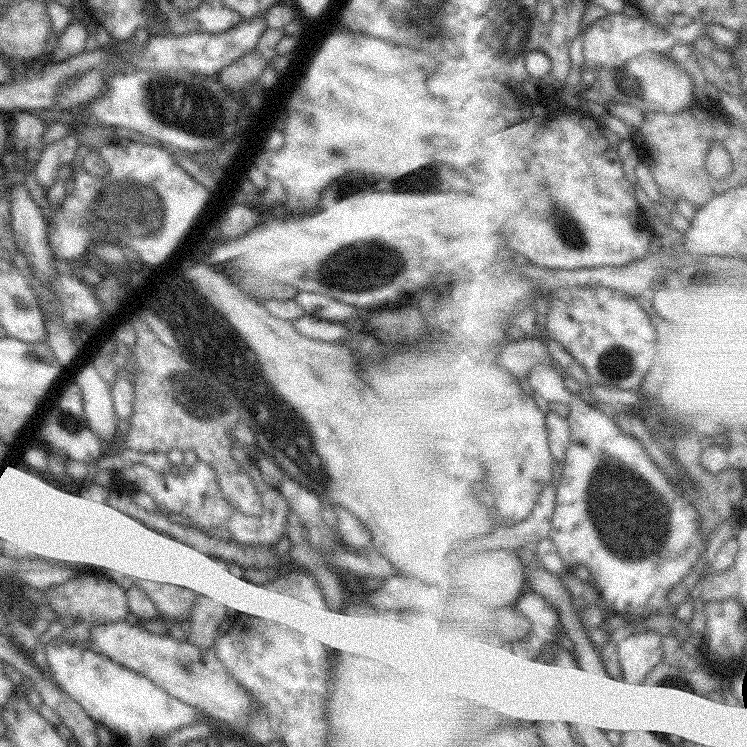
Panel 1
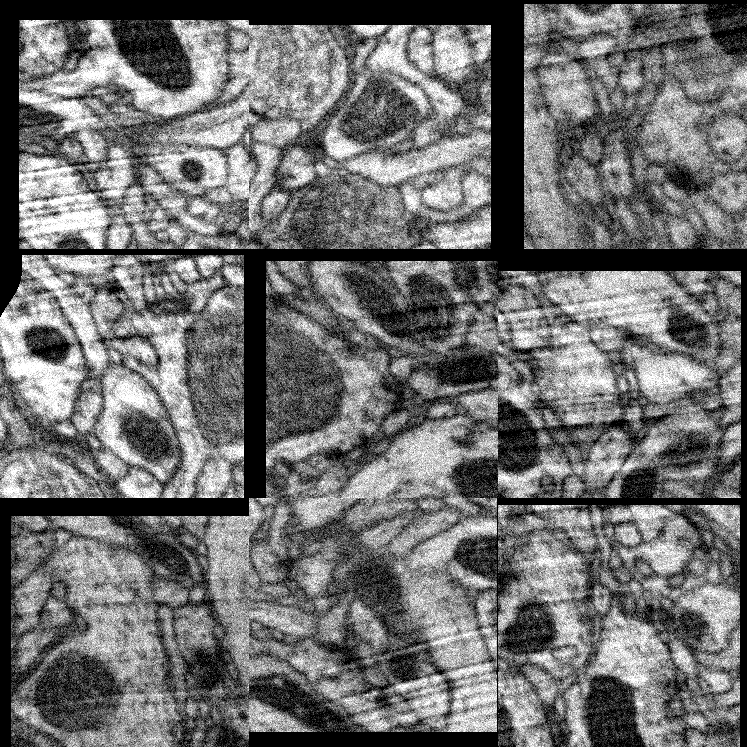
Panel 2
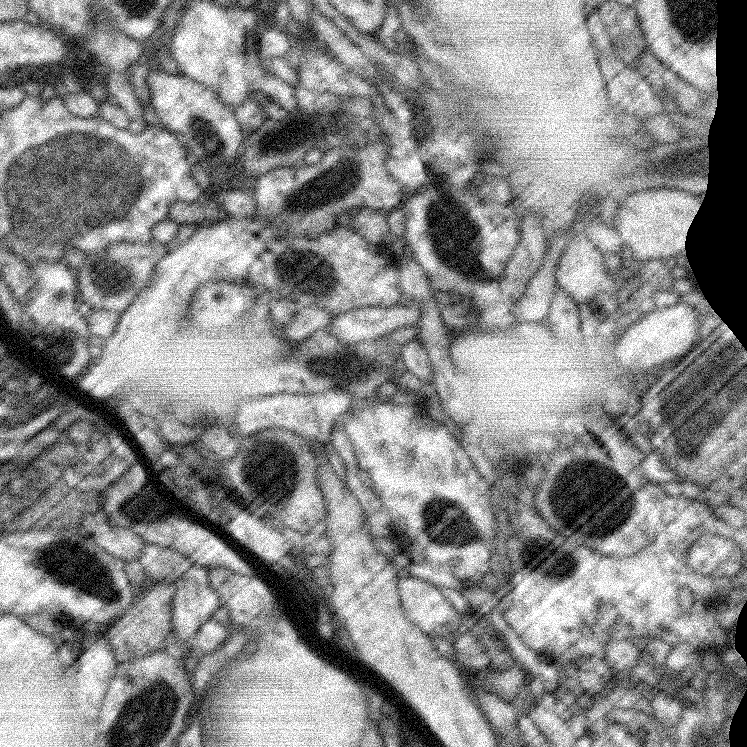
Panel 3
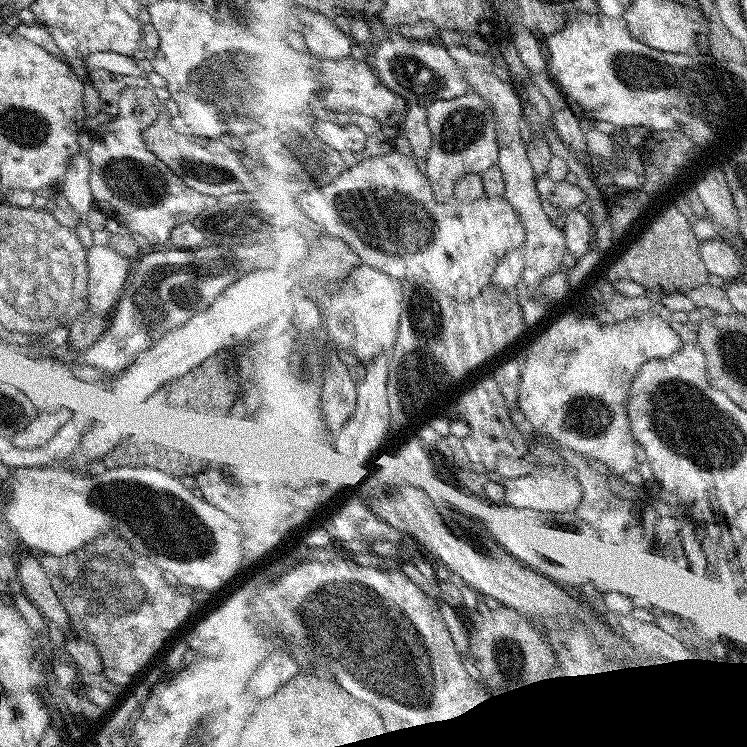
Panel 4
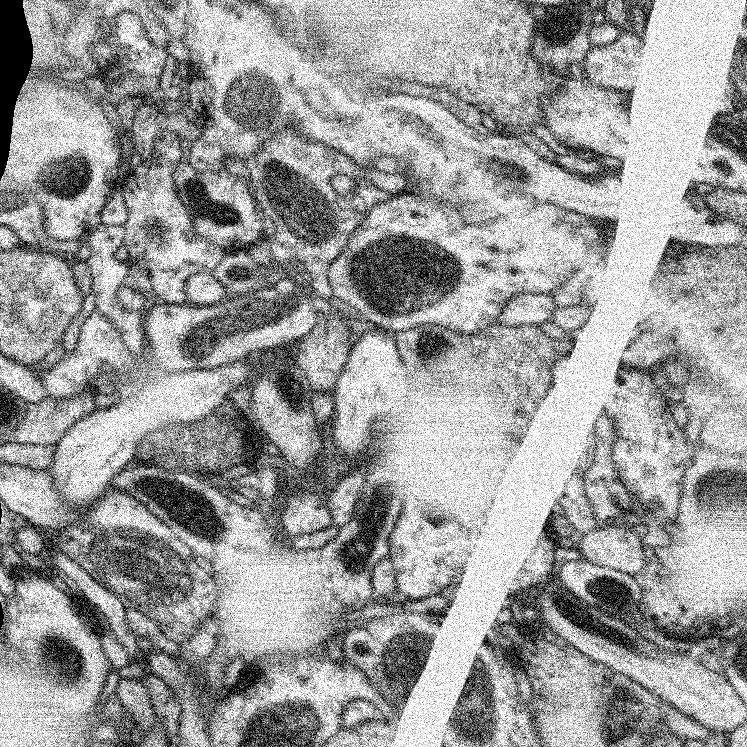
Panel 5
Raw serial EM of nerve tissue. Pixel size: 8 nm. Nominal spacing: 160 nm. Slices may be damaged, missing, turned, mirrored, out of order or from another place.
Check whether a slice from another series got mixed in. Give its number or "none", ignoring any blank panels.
none

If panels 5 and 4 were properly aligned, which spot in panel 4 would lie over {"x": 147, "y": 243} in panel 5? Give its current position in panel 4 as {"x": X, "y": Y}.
{"x": 127, "y": 196}

